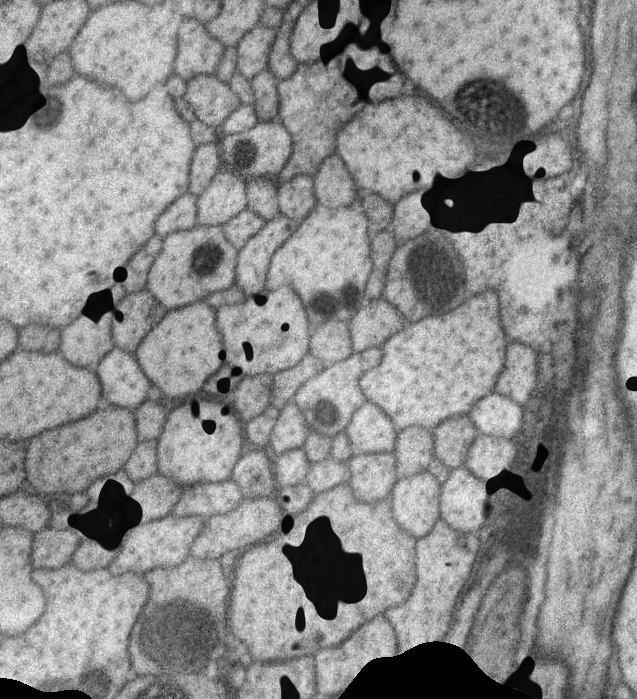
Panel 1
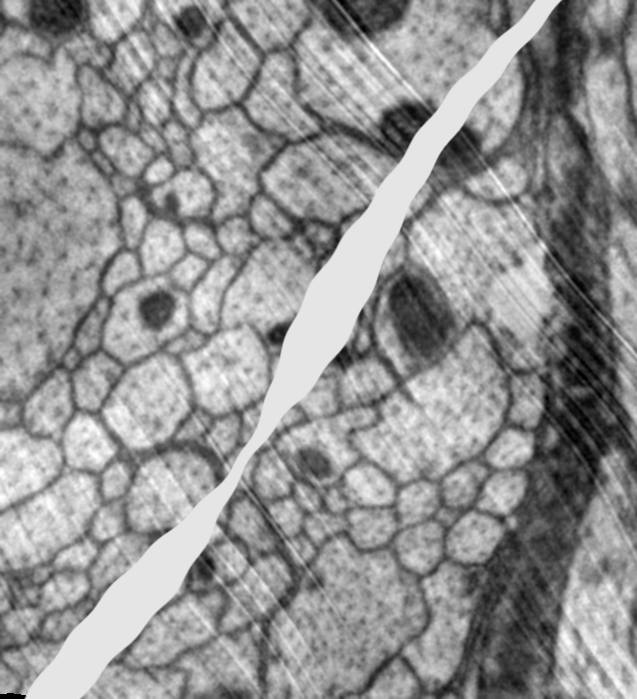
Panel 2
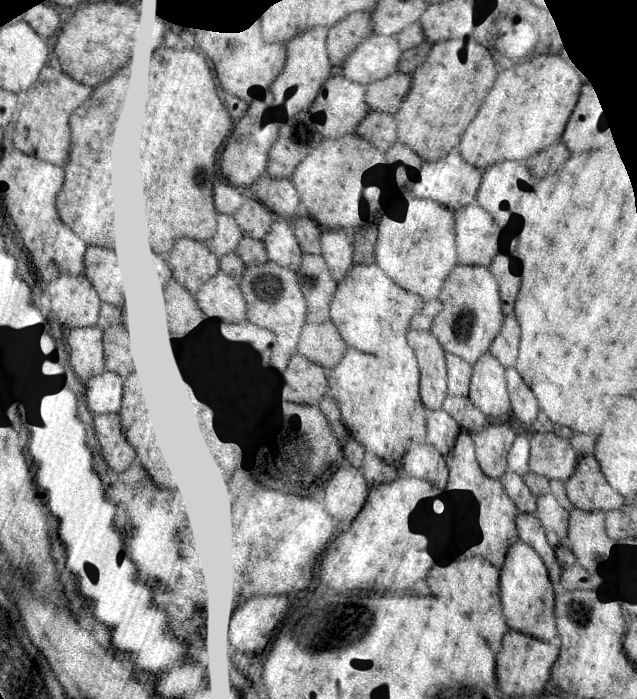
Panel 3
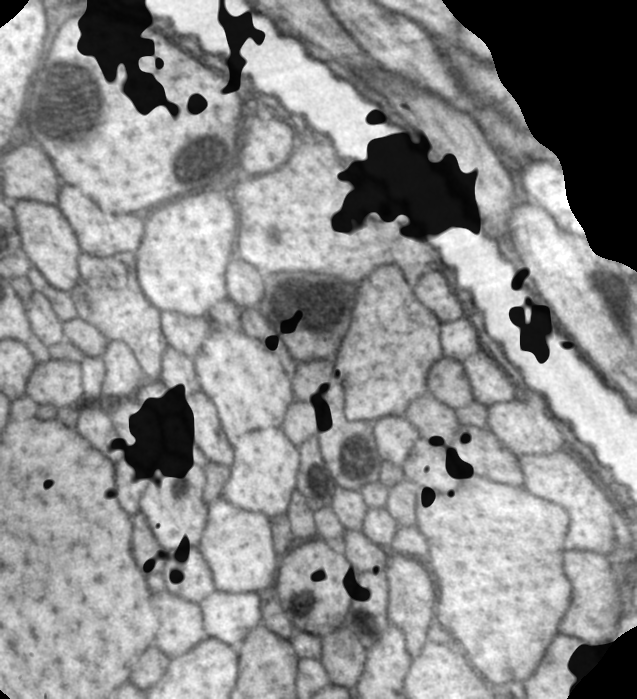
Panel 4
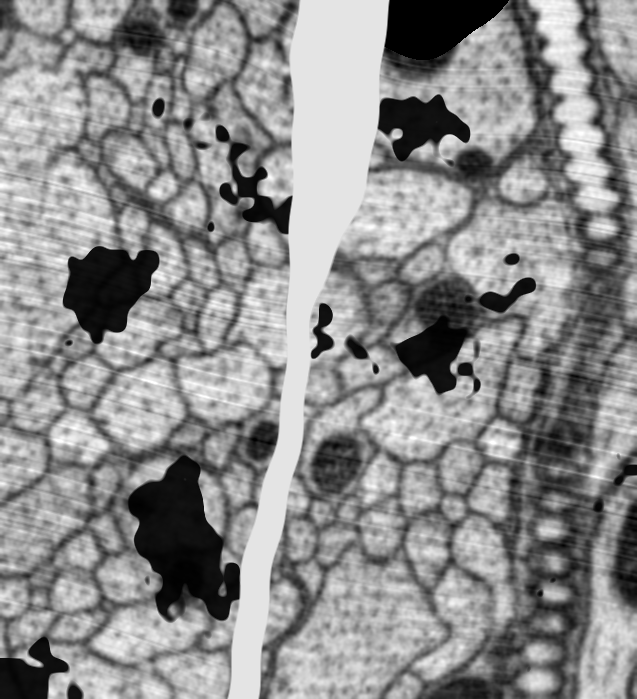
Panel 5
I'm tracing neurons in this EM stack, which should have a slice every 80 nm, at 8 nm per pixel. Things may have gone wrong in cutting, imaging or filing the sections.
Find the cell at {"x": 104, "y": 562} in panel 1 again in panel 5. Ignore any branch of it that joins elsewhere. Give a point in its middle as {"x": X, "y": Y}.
{"x": 74, "y": 628}

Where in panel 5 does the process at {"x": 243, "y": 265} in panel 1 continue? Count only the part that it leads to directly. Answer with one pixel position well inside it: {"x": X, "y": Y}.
{"x": 220, "y": 309}

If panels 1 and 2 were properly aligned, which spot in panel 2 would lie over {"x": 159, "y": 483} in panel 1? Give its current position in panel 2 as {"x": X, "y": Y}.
{"x": 128, "y": 542}

